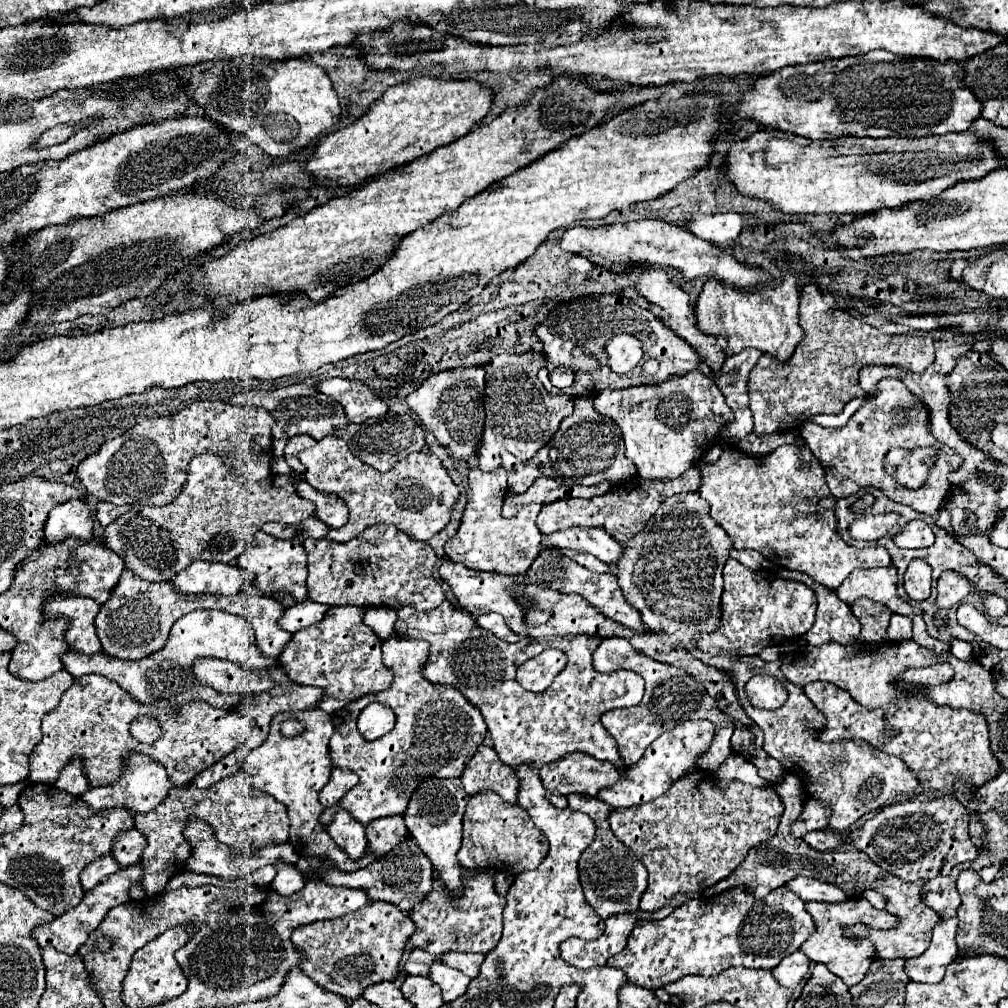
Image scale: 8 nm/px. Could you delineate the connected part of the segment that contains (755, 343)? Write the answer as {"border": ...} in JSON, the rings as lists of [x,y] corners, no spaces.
{"border":[[[783,268],[783,284],[775,286],[775,294],[747,294],[739,292],[723,282],[707,280],[703,292],[697,300],[697,328],[709,336],[727,336],[725,354],[737,354],[745,348],[757,348],[763,354],[785,362],[795,352],[795,346],[803,338],[803,328],[799,326],[799,290],[795,276]]]}

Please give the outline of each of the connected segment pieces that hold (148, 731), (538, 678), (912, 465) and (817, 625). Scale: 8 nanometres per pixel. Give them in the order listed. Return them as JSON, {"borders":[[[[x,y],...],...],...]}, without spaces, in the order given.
{"borders":[[[[141,716],[141,718],[133,720],[129,732],[135,740],[139,740],[143,744],[153,744],[161,738],[161,726],[159,726],[157,718],[149,718],[149,716]]],[[[543,650],[543,654],[527,660],[517,670],[519,684],[529,692],[543,692],[553,678],[565,668],[567,656],[561,650]]],[[[895,448],[885,458],[885,470],[899,480],[899,484],[907,488],[919,488],[927,470],[937,456],[937,448],[917,448],[917,450],[901,450]]],[[[811,576],[807,580],[807,586],[817,594],[820,608],[817,609],[813,628],[803,636],[803,640],[813,646],[821,646],[829,640],[835,640],[841,644],[855,642],[861,626],[853,616],[851,608],[843,604],[833,590],[815,582]]]]}

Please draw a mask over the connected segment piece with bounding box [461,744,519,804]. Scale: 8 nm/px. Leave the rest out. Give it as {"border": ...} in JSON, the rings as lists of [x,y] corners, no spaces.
{"border":[[[481,744],[481,748],[477,748],[475,756],[467,762],[461,774],[461,782],[469,796],[481,790],[493,790],[509,804],[517,802],[517,774],[513,768],[501,762],[491,746]]]}

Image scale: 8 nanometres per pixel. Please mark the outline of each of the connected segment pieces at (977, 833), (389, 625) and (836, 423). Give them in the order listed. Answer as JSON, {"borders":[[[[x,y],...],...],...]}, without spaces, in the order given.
{"borders":[[[[969,810],[969,814],[971,814],[971,826],[969,826],[969,832],[971,832],[971,838],[973,838],[973,842],[975,842],[975,846],[977,848],[981,848],[981,834],[983,834],[983,826],[979,824],[979,820],[977,820],[977,816]]],[[[373,608],[365,612],[365,624],[369,624],[369,628],[373,628],[373,632],[377,632],[377,636],[381,638],[381,642],[385,642],[391,634],[393,634],[393,626],[397,622],[397,612],[391,608]]],[[[853,398],[839,414],[835,414],[835,416],[813,416],[809,422],[821,424],[821,426],[827,426],[827,428],[841,428],[841,426],[851,418],[851,414],[859,410],[859,406],[861,406],[865,400],[867,400],[867,398]]]]}

